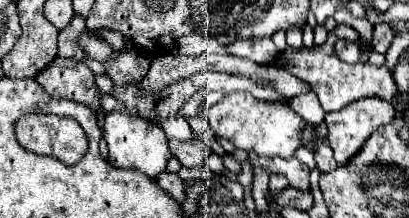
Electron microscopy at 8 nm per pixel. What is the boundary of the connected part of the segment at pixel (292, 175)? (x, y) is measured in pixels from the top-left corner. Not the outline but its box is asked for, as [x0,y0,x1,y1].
[249,157,309,191]

